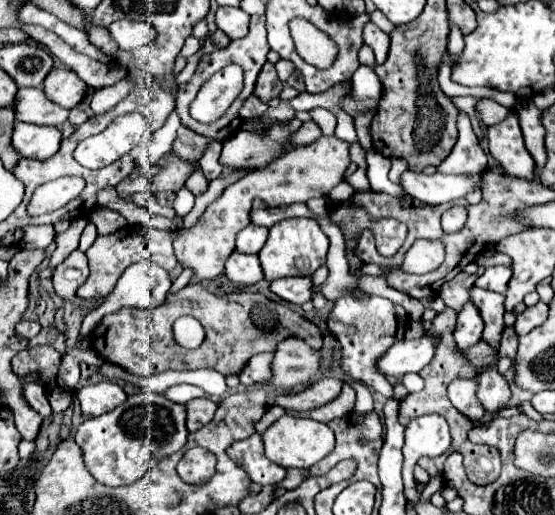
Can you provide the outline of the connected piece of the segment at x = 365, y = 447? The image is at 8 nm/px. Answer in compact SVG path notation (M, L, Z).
M374 411L366 417L356 417L350 413L344 417L332 419L328 423L328 427L334 429L336 447L328 457L324 457L324 461L316 463L310 469L310 473L324 475L342 459L372 459L372 483L380 489L376 463L378 463L378 455L380 455L380 447L382 447L382 423L380 423L378 415Z

